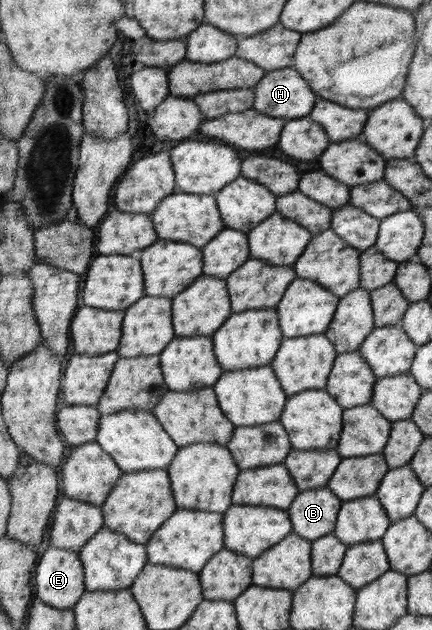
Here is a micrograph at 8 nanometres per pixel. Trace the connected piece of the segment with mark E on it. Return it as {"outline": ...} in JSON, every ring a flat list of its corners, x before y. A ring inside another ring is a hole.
{"outline":[[49,546,39,558,38,571,35,576,35,587,38,597,54,608,70,608,77,606,85,594,85,565,79,552]]}

